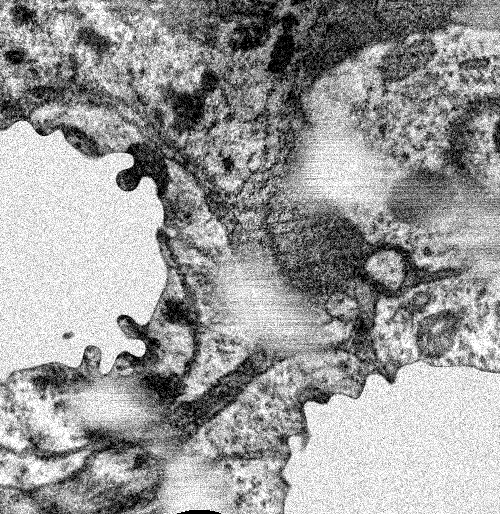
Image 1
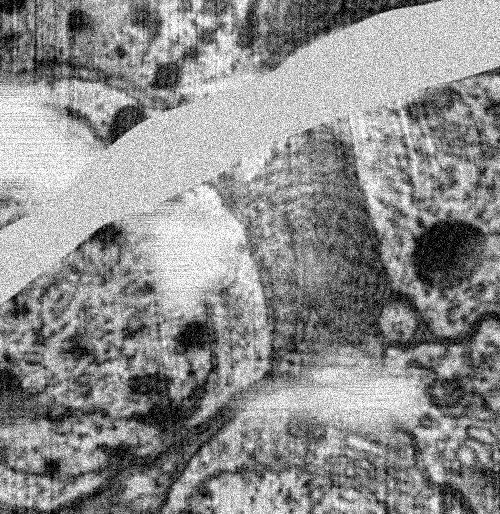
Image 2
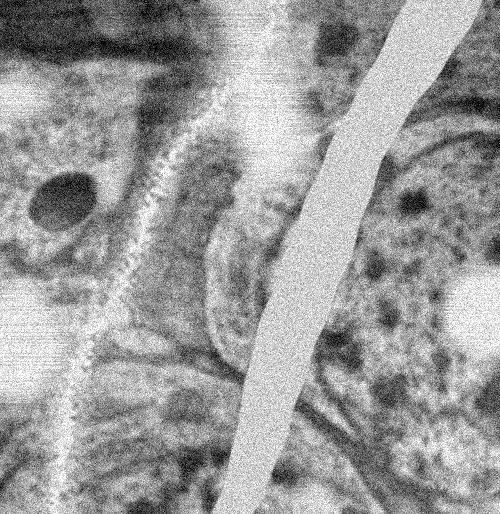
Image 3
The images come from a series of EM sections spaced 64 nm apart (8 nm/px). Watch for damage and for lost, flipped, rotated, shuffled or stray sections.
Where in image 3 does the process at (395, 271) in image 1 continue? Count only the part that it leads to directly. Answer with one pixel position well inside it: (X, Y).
(91, 249)

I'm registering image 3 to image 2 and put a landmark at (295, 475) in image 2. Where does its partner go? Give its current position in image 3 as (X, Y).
(202, 460)

